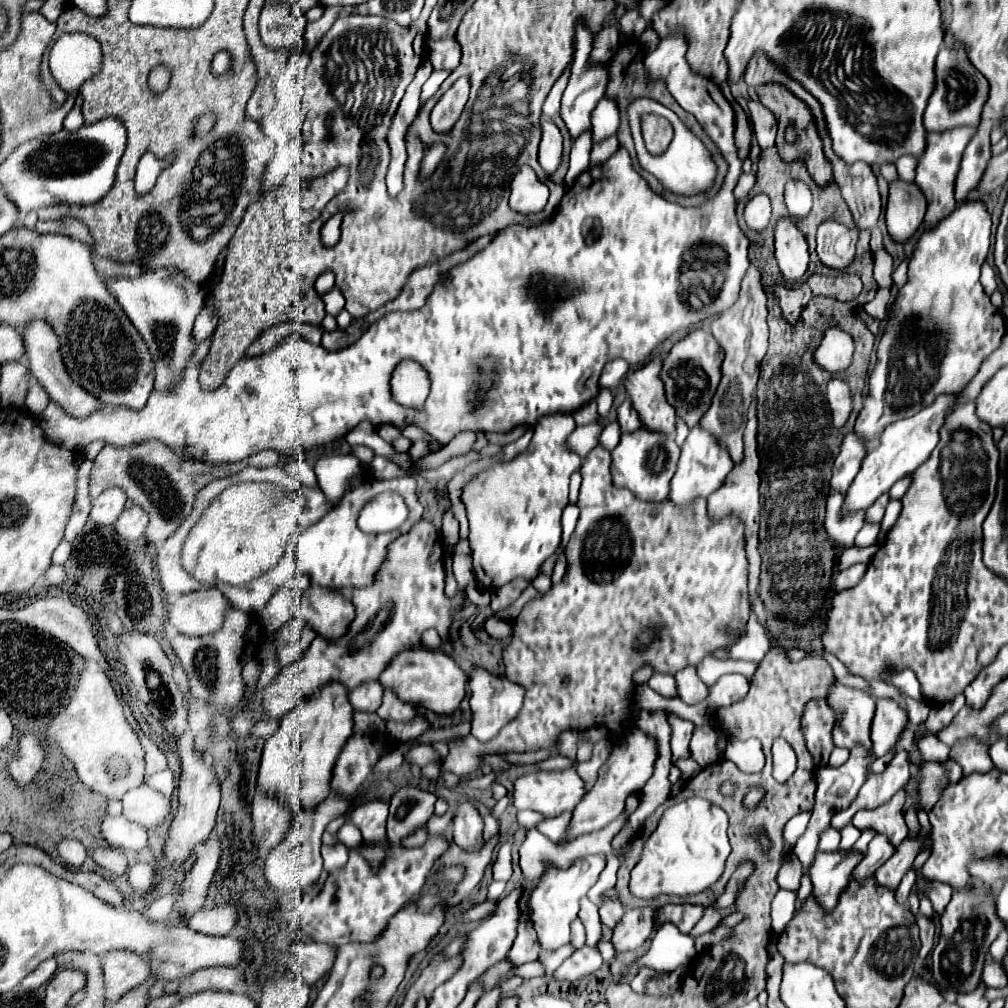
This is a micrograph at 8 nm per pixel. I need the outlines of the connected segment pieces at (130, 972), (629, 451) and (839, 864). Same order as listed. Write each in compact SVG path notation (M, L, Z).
M113 950L107 952L103 958L103 972L105 972L105 986L107 986L107 1004L117 1002L125 990L133 990L139 982L151 974L149 958L135 954L133 950Z
M643 428L635 430L635 432L621 434L621 442L611 452L611 458L613 458L613 462L611 462L613 484L617 488L631 490L641 500L661 502L669 494L669 480L675 474L679 454L681 454L681 448L667 434L647 432Z
M845 850L815 854L807 876L813 884L811 896L825 912L831 912L837 906L841 892L849 884L849 870L853 870L853 866L857 866L859 860L859 854Z

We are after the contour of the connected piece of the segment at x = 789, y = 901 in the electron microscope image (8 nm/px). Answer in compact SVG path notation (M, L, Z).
M779 890L773 898L773 906L771 906L771 916L773 916L773 932L775 936L779 936L787 922L793 918L795 912L795 892L791 890Z

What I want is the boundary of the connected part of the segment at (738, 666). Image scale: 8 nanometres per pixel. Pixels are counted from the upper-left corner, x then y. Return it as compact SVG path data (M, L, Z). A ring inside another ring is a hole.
M707 656L707 660L703 660L703 662L697 666L697 676L699 676L707 686L713 686L723 674L739 672L739 674L751 678L755 670L757 670L757 664L755 664L755 662L745 662L745 660L717 660L717 658L713 658L713 656Z

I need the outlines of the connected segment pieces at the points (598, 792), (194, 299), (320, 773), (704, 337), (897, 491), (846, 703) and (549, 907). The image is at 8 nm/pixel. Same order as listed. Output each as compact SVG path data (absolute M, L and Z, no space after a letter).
M637 728L629 730L625 734L623 742L613 746L607 762L599 768L597 784L575 806L569 828L567 828L561 844L569 844L577 836L597 832L597 830L605 828L609 822L613 822L623 812L627 796L645 786L645 782L649 780L649 774L653 774L653 762L655 760L657 760L657 746L653 746L653 738L645 738L645 734L641 734L641 730L637 730Z
M165 270L145 272L137 280L107 278L109 290L117 296L121 308L127 312L133 326L143 336L155 362L155 390L173 390L181 382L187 362L193 356L193 322L203 308L207 292L191 284L181 274L165 274Z
M329 682L309 698L301 698L299 704L281 718L277 732L265 740L257 782L259 788L281 798L293 814L293 804L297 800L303 810L325 800L331 794L329 782L333 764L347 738L353 734L353 712L349 690L341 682Z
M693 330L683 340L679 340L669 354L663 358L663 368L659 372L665 384L667 402L675 408L677 416L689 426L697 426L701 416L709 410L711 398L721 380L721 362L723 362L723 348L711 336L709 330Z
M905 476L905 478L897 480L897 482L891 486L889 496L891 496L891 498L903 498L903 494L907 492L909 486L911 486L911 476Z
M835 682L827 694L829 704L843 714L837 730L833 732L835 746L843 746L847 750L855 746L863 746L867 752L873 750L871 744L871 720L875 714L875 700L857 690Z
M583 856L577 858L567 870L559 870L555 866L549 866L545 872L539 888L531 896L531 920L539 936L539 944L545 950L557 950L563 944L569 944L571 936L571 922L577 918L579 912L579 900L589 892L589 888L597 882L601 870L605 868L605 856Z

